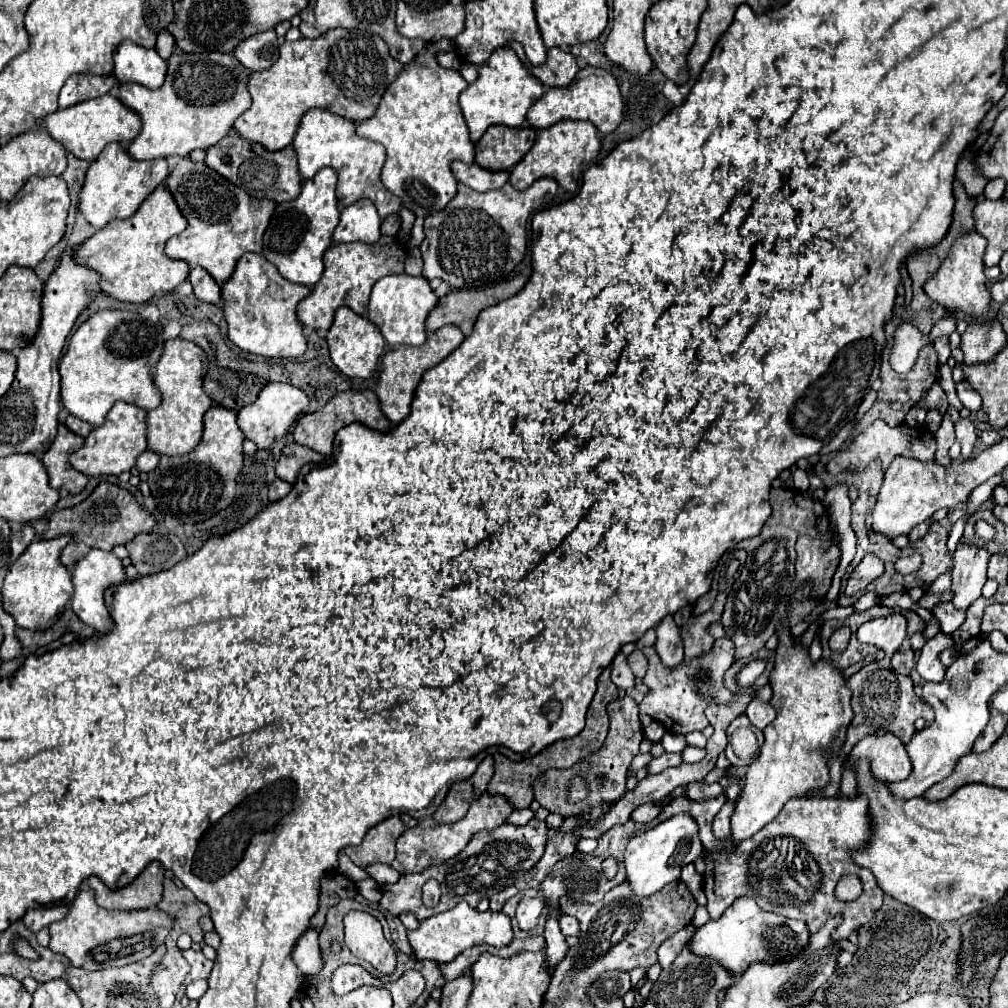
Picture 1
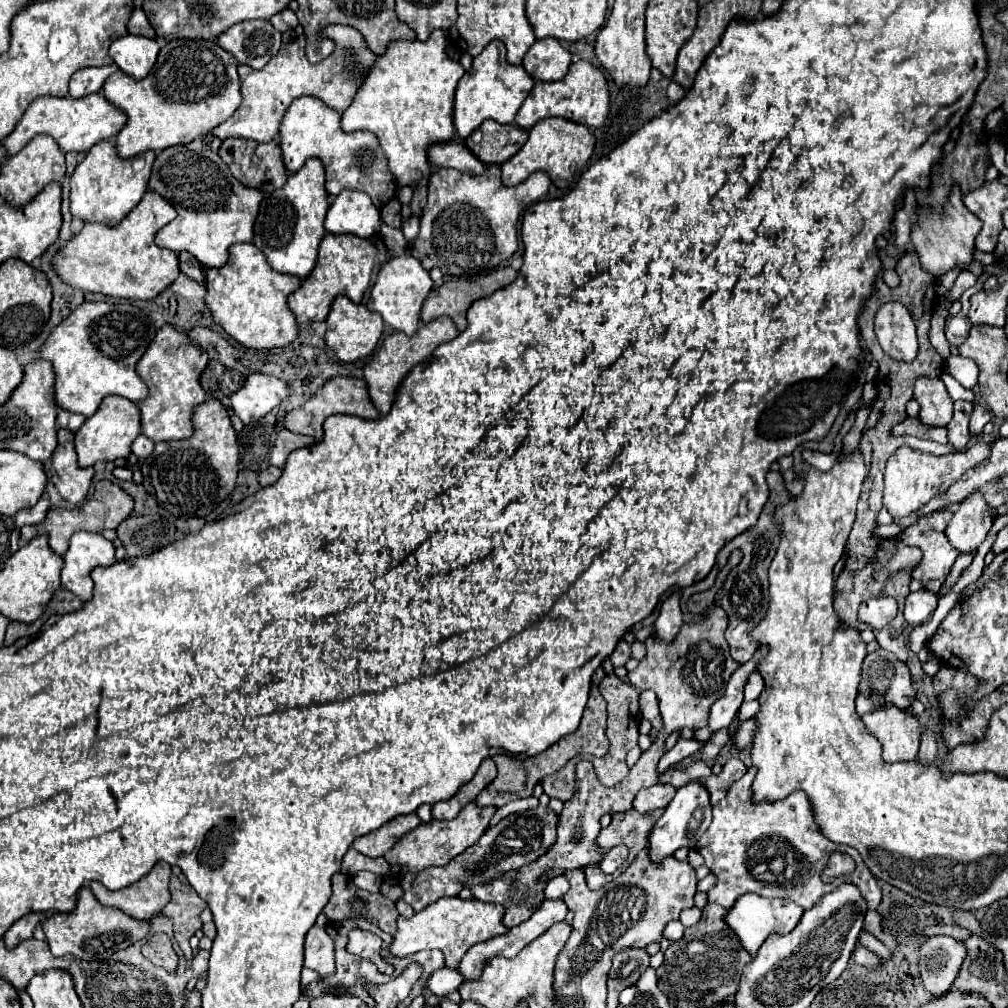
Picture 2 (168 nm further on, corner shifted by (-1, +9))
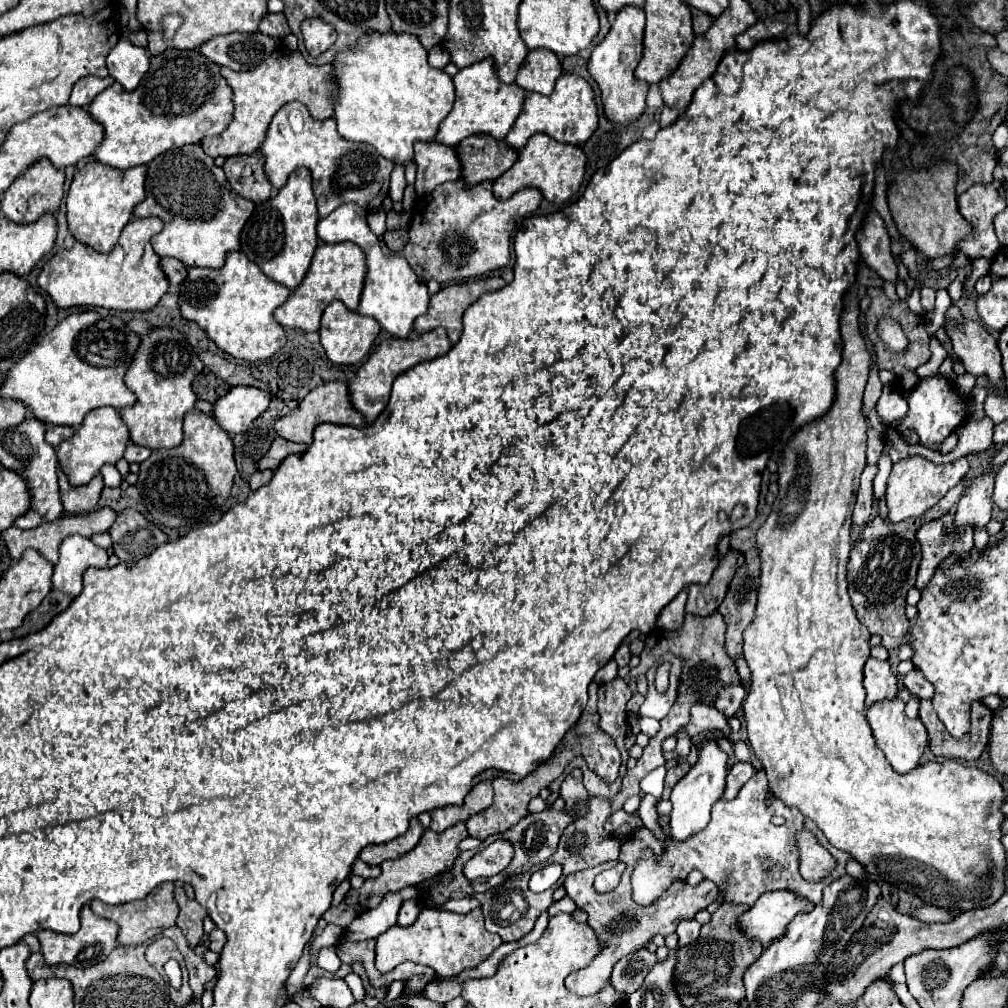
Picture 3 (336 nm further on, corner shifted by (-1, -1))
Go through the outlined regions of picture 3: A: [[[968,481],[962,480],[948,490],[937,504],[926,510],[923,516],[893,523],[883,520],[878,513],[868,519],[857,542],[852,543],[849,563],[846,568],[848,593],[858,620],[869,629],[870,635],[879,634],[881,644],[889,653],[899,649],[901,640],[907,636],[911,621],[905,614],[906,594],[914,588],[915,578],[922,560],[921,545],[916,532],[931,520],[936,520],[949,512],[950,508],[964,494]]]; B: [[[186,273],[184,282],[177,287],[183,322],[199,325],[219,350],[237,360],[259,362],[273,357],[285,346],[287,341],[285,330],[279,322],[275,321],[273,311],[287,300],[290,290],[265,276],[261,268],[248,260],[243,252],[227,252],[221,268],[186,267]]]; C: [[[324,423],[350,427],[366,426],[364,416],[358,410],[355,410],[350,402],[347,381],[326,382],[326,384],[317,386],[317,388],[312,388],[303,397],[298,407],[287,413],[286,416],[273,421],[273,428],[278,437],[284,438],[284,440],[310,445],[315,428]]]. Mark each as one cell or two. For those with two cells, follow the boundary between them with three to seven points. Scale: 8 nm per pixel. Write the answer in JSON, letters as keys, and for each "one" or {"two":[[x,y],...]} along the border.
{"A":"one","B":"one","C":"one"}

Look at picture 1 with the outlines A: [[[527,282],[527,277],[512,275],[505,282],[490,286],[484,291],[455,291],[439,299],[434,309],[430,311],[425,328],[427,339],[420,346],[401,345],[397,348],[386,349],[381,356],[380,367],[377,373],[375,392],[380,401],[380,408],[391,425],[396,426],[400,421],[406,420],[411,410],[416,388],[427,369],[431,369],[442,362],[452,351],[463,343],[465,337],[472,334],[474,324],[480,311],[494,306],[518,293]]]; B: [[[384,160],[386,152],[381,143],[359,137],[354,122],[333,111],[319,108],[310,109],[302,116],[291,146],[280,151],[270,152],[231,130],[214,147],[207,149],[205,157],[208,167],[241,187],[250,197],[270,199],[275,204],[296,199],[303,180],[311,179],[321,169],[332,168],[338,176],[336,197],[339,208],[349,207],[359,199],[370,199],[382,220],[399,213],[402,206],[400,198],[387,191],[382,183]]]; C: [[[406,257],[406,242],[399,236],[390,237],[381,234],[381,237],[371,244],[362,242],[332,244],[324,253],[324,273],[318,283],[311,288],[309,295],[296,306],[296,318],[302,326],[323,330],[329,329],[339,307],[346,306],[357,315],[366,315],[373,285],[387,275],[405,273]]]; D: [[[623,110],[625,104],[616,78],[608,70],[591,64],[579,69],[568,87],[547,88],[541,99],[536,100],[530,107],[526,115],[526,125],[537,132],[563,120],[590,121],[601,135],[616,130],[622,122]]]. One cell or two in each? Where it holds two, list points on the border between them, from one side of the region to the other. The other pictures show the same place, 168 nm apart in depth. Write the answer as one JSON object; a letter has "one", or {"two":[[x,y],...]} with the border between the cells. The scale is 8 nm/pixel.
{"A":{"two":[[428,333],[448,323],[453,324],[465,336]]},"B":{"two":[[291,146],[296,156],[298,174],[303,179]]},"C":"one","D":"one"}

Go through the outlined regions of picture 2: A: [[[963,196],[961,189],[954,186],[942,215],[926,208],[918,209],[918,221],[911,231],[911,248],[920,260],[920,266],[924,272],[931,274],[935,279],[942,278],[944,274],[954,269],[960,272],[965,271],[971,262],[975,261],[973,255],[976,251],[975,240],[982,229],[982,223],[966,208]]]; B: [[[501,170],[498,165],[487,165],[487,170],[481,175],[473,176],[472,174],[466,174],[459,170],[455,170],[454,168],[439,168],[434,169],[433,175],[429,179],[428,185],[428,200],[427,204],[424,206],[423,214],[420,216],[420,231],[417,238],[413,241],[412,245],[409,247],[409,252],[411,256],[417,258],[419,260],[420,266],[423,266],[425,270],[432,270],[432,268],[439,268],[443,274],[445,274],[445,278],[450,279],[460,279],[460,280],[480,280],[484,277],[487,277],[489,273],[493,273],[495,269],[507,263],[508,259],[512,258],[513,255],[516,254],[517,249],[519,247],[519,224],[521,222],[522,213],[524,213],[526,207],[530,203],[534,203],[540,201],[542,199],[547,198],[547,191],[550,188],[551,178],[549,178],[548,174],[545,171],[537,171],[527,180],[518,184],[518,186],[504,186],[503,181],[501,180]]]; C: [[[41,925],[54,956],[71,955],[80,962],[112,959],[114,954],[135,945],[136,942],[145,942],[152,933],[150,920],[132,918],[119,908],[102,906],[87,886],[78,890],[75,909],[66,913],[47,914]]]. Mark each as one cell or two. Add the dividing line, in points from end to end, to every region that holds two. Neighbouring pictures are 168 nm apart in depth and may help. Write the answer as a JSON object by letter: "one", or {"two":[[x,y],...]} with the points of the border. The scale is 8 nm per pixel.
{"A":"one","B":"one","C":"one"}

